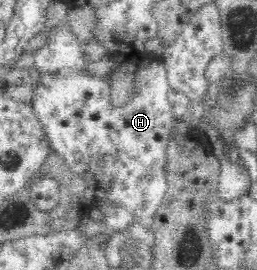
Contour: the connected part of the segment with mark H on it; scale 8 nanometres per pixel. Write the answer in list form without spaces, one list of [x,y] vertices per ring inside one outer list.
[[[70,24],[57,25],[44,35],[49,37],[49,44],[41,47],[39,64],[34,71],[37,86],[31,102],[49,137],[49,144],[53,147],[54,161],[65,159],[77,175],[83,175],[87,179],[89,189],[86,190],[86,194],[88,198],[92,198],[92,202],[95,199],[115,200],[133,212],[139,223],[149,222],[156,215],[168,187],[165,179],[167,176],[163,171],[165,147],[169,131],[176,126],[171,104],[167,99],[167,92],[170,89],[163,64],[160,61],[149,61],[138,75],[137,93],[131,101],[116,107],[110,102],[110,83],[88,73],[87,61],[83,58],[83,45],[77,43],[77,36],[71,31]]]

